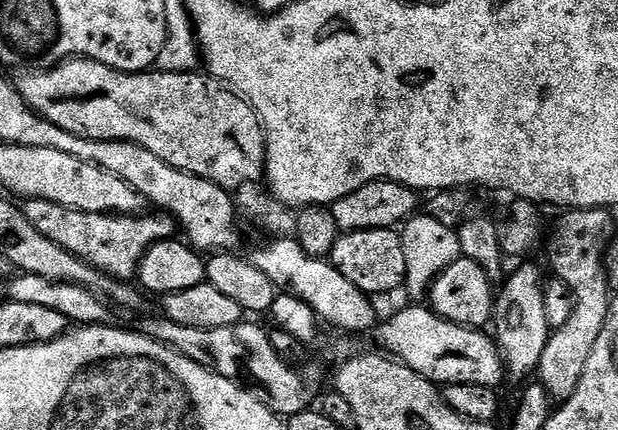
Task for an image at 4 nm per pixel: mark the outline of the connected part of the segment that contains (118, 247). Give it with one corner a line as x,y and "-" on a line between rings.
28,199
22,204
22,209
25,217
29,217
29,225
33,225
37,233
49,237
49,241
61,245
61,249
93,265
93,269
105,273
110,279
134,280
147,250
157,245
157,241
174,239
177,235
175,220
166,213
102,215
69,209
44,199

